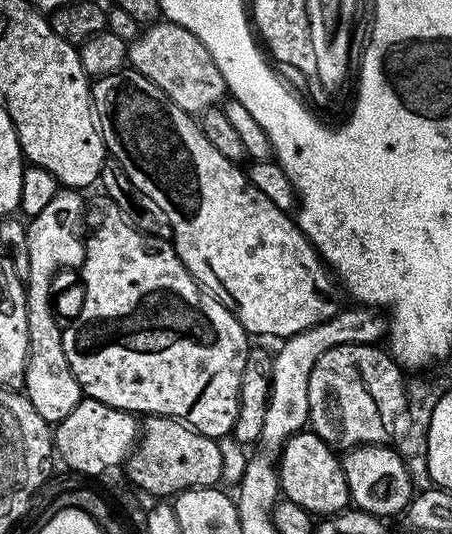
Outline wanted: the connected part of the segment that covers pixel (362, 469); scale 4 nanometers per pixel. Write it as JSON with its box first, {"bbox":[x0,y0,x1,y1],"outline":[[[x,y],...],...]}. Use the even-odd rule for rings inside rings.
{"bbox":[341,444,417,518],"outline":[[[381,444],[360,446],[344,451],[341,456],[345,482],[349,486],[351,504],[358,511],[368,512],[370,516],[388,518],[406,513],[417,489],[411,482],[411,475],[405,462],[394,447]]]}

